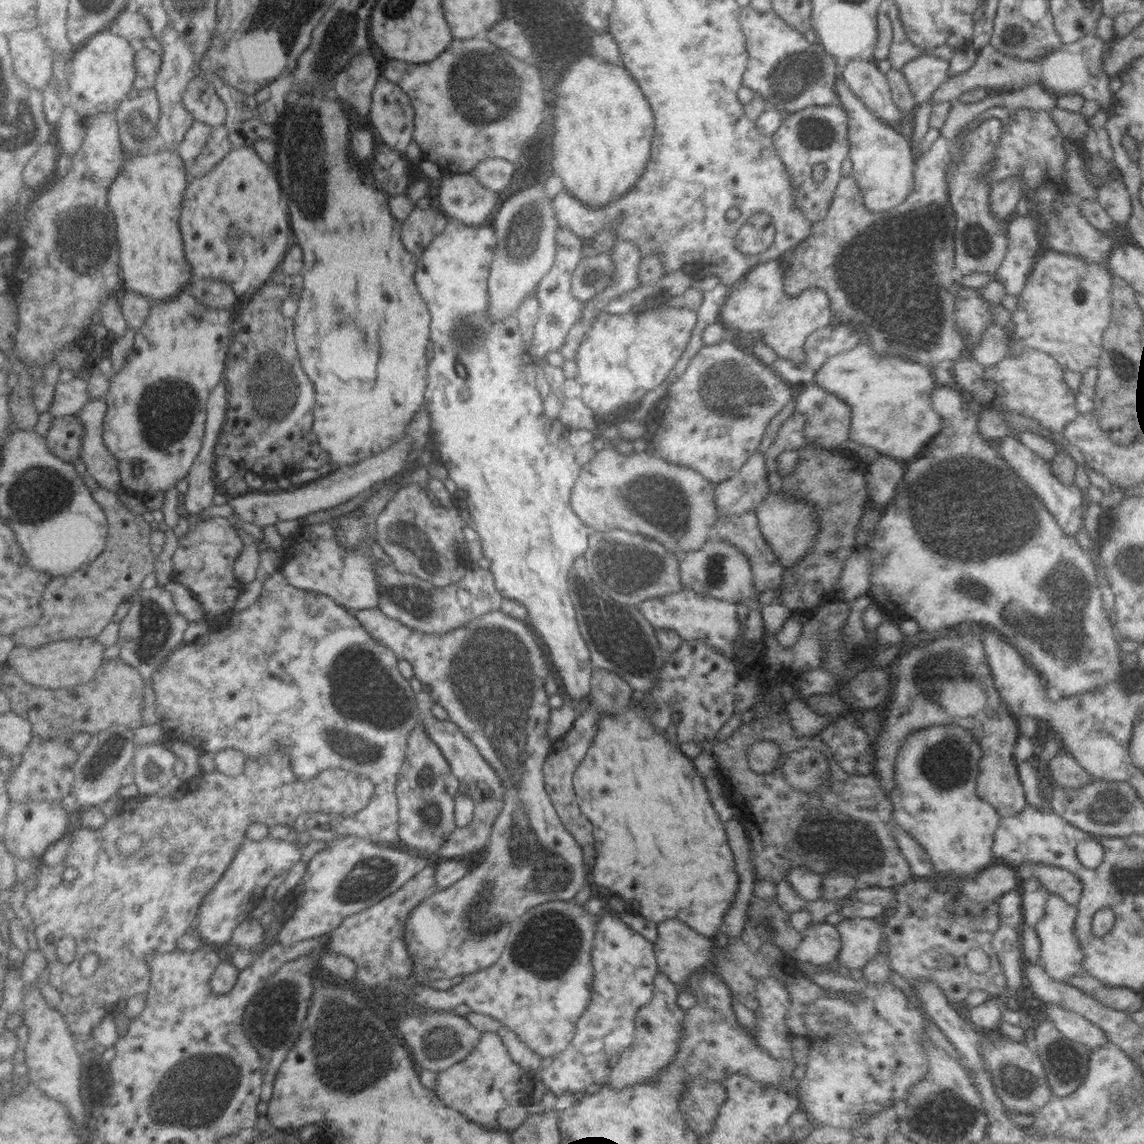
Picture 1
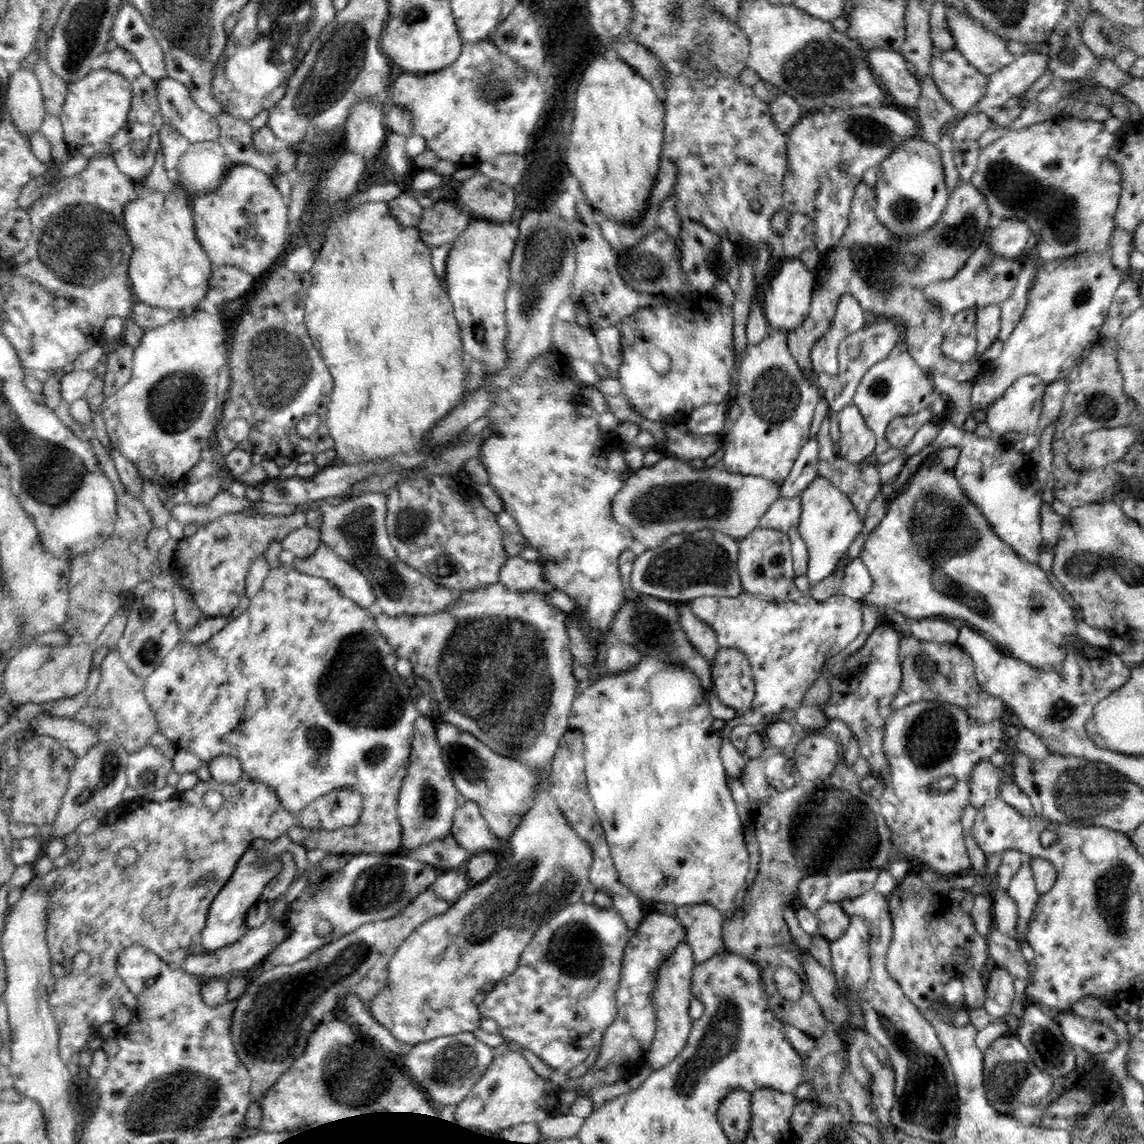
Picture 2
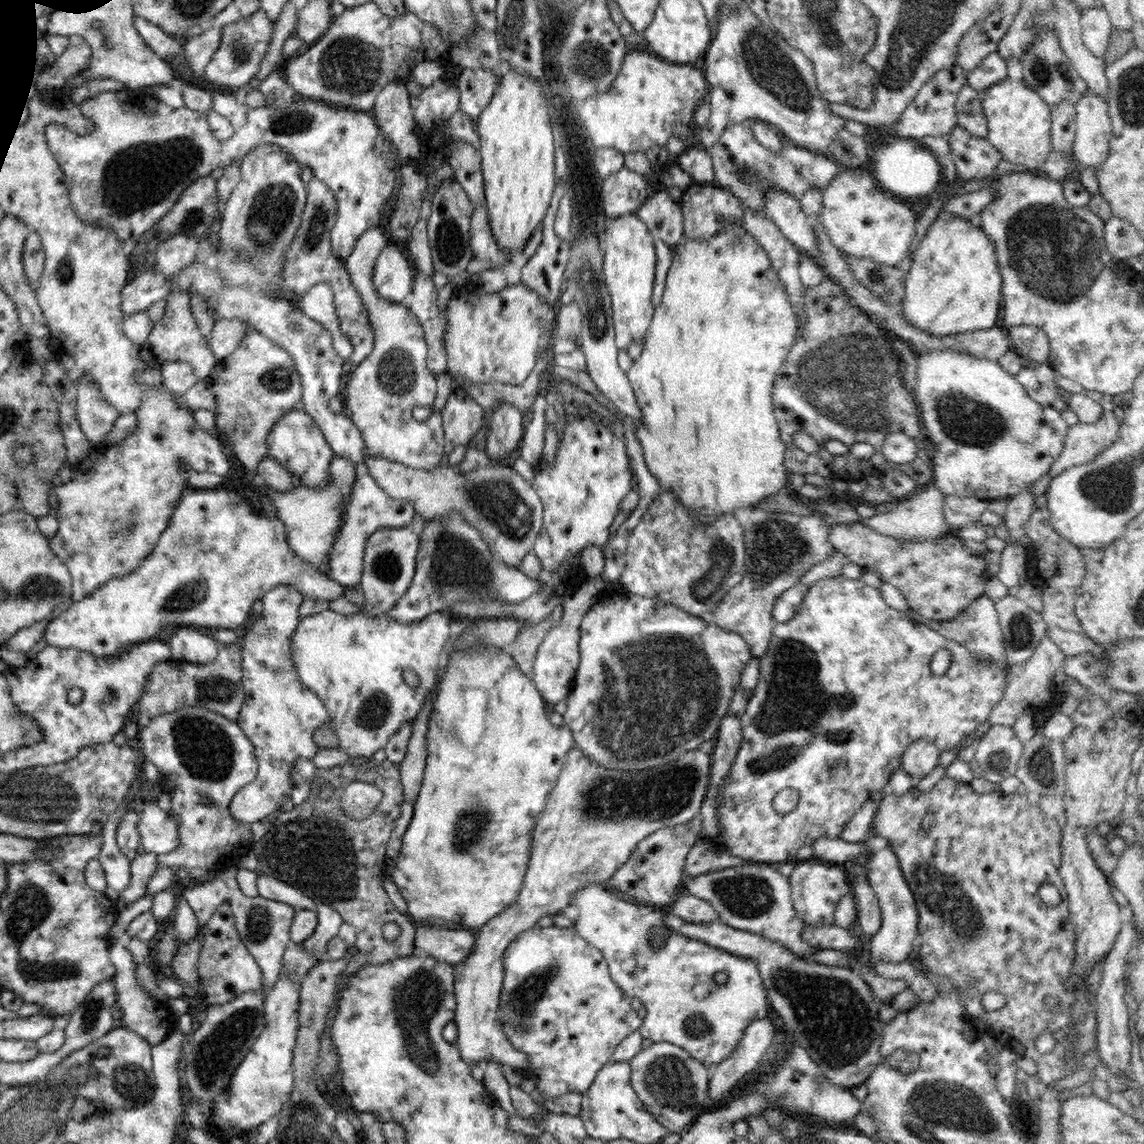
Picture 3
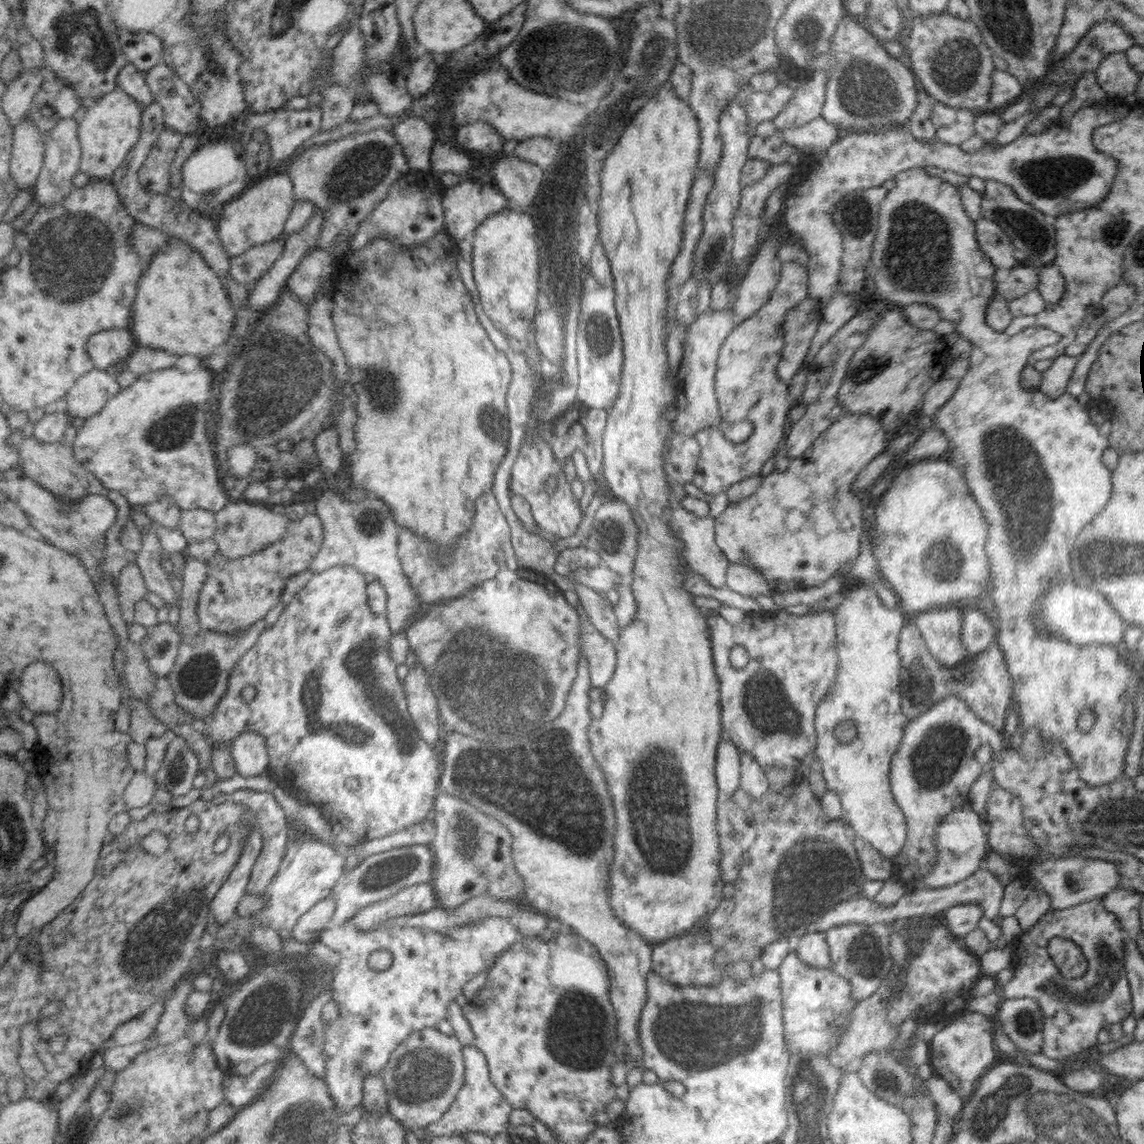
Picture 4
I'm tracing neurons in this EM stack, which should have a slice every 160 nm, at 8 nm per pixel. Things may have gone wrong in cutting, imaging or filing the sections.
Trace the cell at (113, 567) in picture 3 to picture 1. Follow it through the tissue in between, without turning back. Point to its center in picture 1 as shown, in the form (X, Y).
(1067, 506)

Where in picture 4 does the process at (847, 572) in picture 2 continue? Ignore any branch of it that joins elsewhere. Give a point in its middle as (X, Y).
(860, 724)

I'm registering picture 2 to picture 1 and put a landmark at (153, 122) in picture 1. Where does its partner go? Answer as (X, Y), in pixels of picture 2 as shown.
(145, 139)

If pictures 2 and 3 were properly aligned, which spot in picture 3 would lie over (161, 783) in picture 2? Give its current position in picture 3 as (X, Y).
(989, 773)

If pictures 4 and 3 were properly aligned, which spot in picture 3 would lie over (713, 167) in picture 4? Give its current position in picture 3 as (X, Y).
(459, 166)

